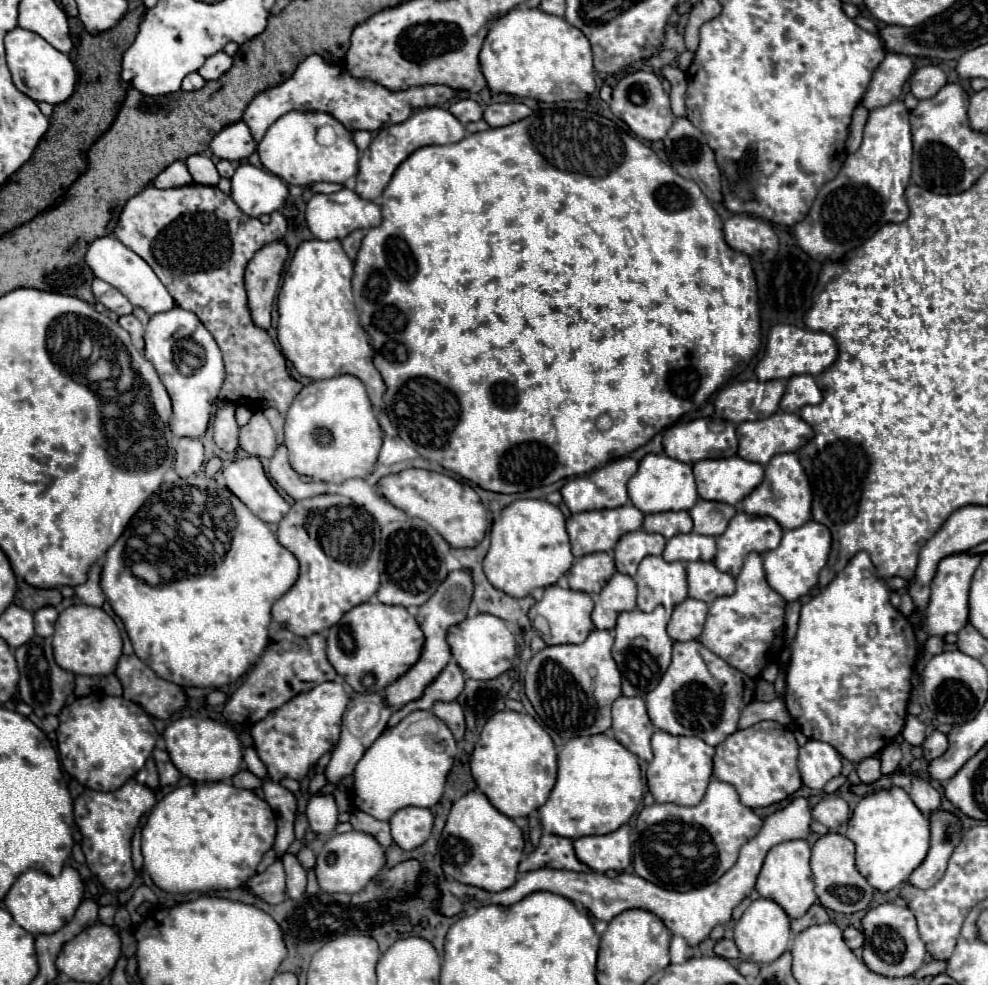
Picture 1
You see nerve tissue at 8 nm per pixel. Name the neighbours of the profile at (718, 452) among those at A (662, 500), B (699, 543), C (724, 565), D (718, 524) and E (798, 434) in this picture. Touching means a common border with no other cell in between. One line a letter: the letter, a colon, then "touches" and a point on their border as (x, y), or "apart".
A: touches (677, 459)
B: apart
C: apart
D: apart
E: touches (736, 439)

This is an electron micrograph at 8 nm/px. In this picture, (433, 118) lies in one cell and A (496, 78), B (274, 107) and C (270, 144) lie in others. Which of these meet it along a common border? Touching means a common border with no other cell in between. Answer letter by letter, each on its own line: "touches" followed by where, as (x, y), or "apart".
A: apart
B: touches (410, 116)
C: touches (358, 166)

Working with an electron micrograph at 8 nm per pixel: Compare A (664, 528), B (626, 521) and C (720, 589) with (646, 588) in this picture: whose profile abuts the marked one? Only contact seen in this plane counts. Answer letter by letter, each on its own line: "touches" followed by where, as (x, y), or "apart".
A: apart
B: apart
C: touches (686, 580)

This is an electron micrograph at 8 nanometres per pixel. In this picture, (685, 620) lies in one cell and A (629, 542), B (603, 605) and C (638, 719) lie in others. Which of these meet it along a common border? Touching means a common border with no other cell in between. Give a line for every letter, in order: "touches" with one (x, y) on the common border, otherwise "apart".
A: apart
B: apart
C: apart

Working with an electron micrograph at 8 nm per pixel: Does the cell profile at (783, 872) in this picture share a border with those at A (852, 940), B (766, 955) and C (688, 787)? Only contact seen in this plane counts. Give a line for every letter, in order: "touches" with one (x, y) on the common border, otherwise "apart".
A: apart
B: touches (778, 905)
C: apart

